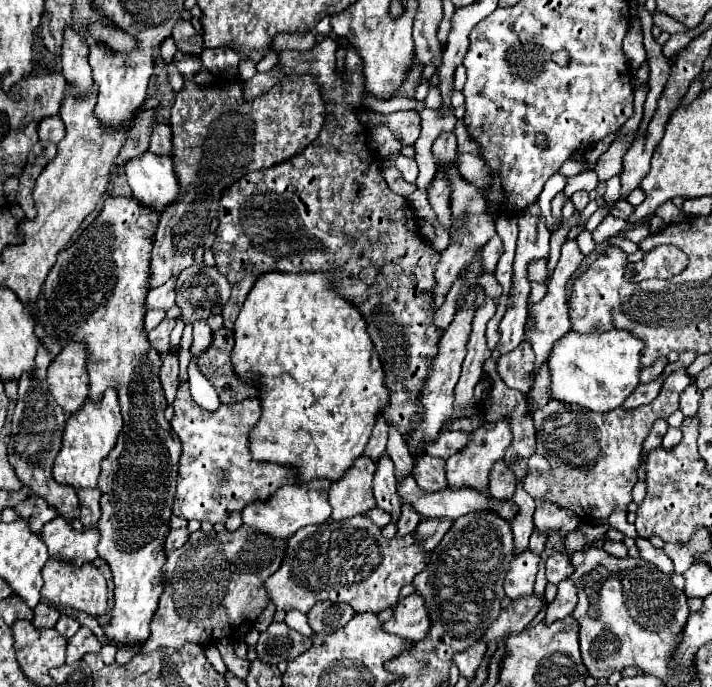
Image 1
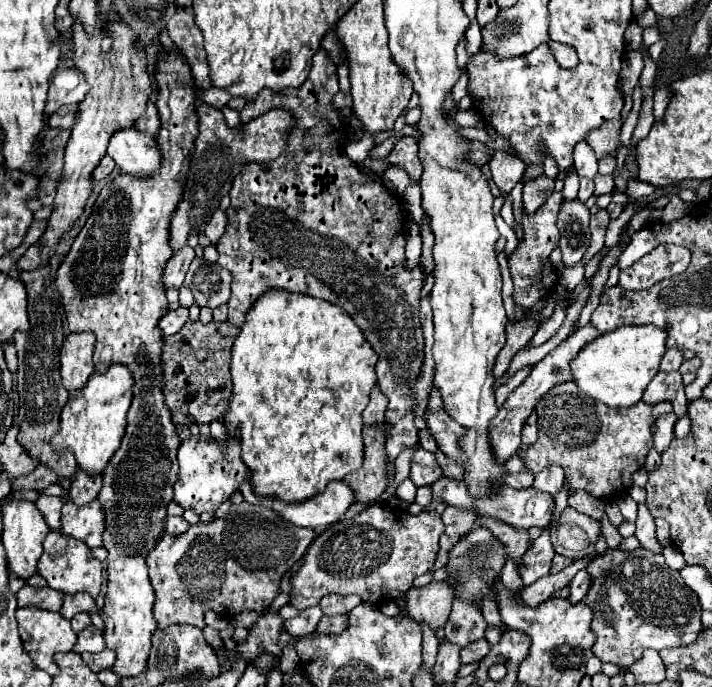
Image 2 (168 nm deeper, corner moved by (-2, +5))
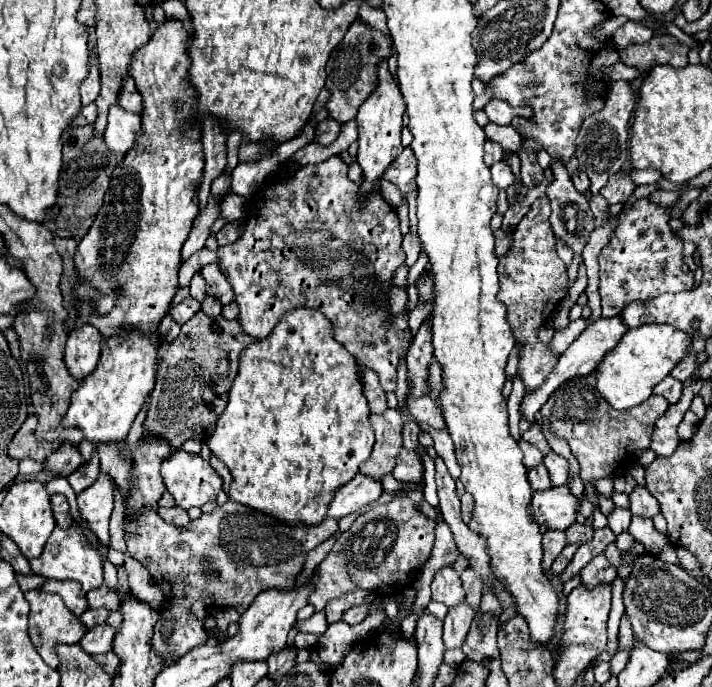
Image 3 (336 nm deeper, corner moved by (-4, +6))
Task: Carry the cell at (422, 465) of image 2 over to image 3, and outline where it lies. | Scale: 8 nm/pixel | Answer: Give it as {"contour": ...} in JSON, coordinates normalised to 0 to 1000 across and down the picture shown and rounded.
{"contour":[[[566,652],[558,664],[558,678],[552,684],[552,693],[560,702],[588,702],[594,699],[594,690],[597,690],[597,678],[591,667],[580,655]]]}

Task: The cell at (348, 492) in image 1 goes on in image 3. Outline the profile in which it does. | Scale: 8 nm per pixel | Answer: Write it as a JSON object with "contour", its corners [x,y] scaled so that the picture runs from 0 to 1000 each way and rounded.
{"contour":[[[541,597],[532,606],[521,603],[518,614],[527,626],[527,649],[518,670],[507,675],[504,690],[535,702],[541,690],[552,687],[555,667],[566,652],[566,640],[563,640],[566,611],[560,597]]]}

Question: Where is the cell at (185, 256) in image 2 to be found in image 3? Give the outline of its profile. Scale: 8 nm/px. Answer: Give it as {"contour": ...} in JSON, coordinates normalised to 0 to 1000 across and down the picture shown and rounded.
{"contour":[[[294,285],[294,297],[291,297],[288,309],[282,309],[274,317],[268,341],[265,341],[265,346],[260,349],[260,355],[254,361],[254,381],[265,378],[277,364],[282,364],[288,358],[288,349],[294,344],[294,332],[305,317],[308,317],[308,291]]]}

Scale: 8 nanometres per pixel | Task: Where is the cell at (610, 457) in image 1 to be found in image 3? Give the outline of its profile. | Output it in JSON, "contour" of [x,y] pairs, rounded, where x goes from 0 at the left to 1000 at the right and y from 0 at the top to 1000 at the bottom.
{"contour":[[[833,544],[799,553],[788,559],[788,565],[782,565],[757,597],[757,611],[763,620],[768,620],[779,638],[794,640],[805,664],[813,670],[816,699],[822,705],[833,705],[850,693],[864,693],[867,684],[881,675],[889,661],[909,655],[923,608],[928,608],[940,594],[940,585],[934,579],[912,576],[912,582],[903,588],[889,591],[878,600],[867,600],[836,565],[830,565],[830,559],[836,559]]]}

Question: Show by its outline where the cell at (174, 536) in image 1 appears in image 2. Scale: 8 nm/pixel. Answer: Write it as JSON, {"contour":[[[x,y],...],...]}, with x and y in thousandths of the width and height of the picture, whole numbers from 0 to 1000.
{"contour":[[[235,753],[235,758],[232,758],[232,773],[237,779],[254,779],[263,770],[265,770],[265,761],[257,753]]]}

